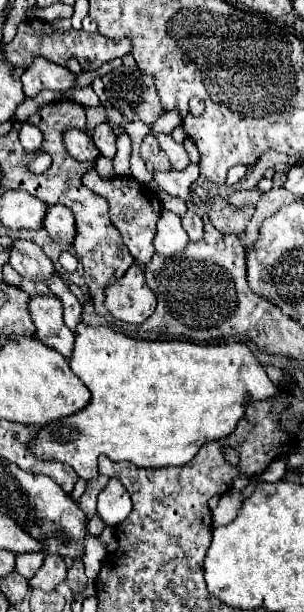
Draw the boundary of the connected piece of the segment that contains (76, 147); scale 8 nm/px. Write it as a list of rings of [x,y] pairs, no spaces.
[[[69,129],[63,139],[65,139],[65,147],[67,147],[67,151],[73,159],[91,161],[91,163],[97,161],[99,151],[97,151],[97,147],[93,145],[93,141],[89,139],[87,133],[83,133],[79,129]]]

